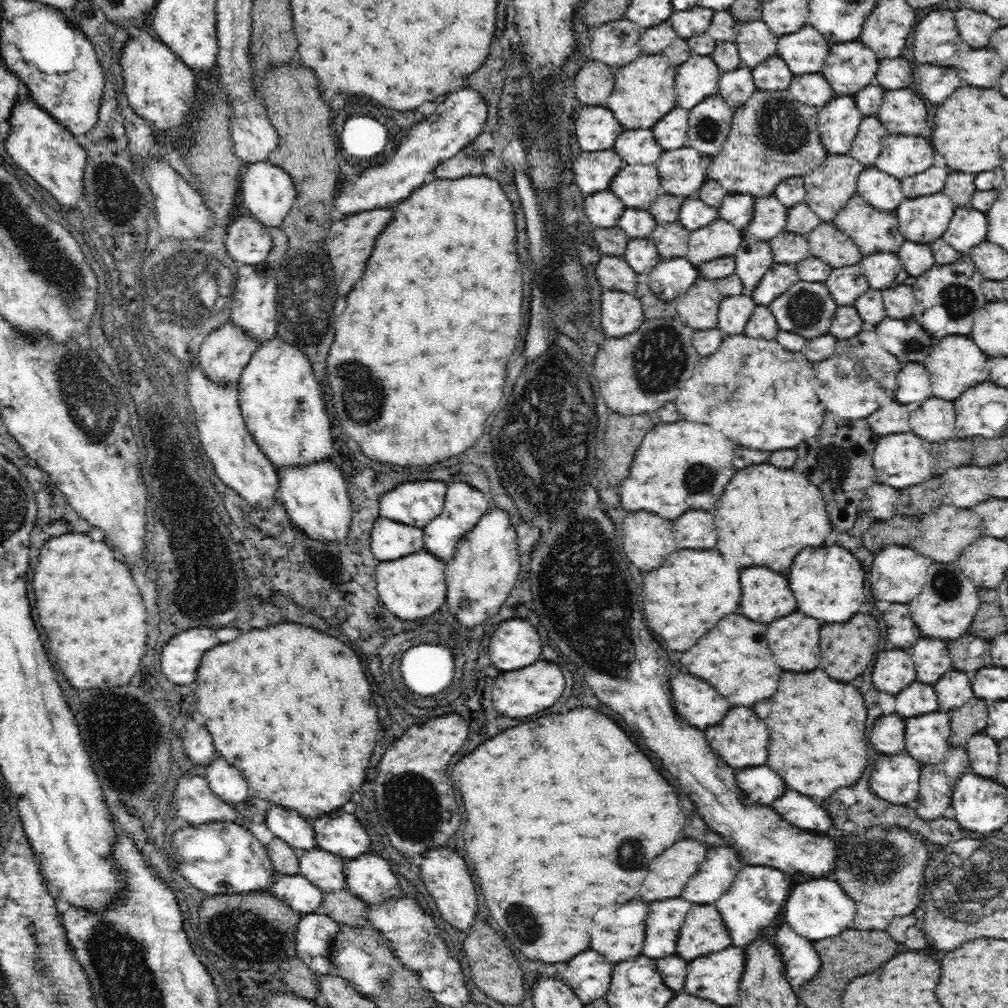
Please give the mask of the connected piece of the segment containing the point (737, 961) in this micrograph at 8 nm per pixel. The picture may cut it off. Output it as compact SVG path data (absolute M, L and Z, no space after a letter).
M736 946L692 960L688 964L686 992L720 1006L734 1004L738 1000L744 960L744 950Z

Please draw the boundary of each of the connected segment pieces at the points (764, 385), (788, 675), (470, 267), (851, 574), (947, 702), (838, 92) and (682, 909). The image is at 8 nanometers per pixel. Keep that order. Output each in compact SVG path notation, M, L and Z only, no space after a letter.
M743 332L725 336L718 352L712 356L701 357L692 376L682 388L676 406L684 420L710 424L714 430L724 430L728 438L736 438L740 446L756 450L782 450L796 448L806 438L818 434L824 422L824 404L814 392L816 366L808 362L802 351L784 350L777 339L756 340L748 338Z
M820 668L812 672L784 672L778 692L768 700L758 702L754 710L768 724L768 766L774 768L792 790L800 790L806 796L828 798L836 788L852 786L862 776L862 770L866 768L866 704L852 684L836 682Z
M484 174L462 176L458 180L434 180L414 190L410 198L400 202L392 216L392 222L378 236L366 272L348 294L348 306L336 324L336 338L328 354L328 382L332 388L334 410L338 414L335 421L337 428L346 428L346 437L354 438L368 458L400 466L436 464L468 450L482 436L486 418L496 410L502 398L506 364L516 348L516 338L522 322L522 298L522 262L518 260L516 252L516 218L512 204L500 188L498 180Z
M824 546L816 552L812 548L802 550L792 566L790 588L794 590L798 608L818 620L826 622L846 622L864 602L864 570L862 564L850 554L850 550L840 546Z
M954 668L942 674L933 685L938 697L938 710L949 712L966 704L974 696L971 680L965 672Z
M856 40L832 46L821 74L833 88L835 96L854 96L870 84L878 68L876 53Z
M682 898L652 902L642 952L654 959L662 954L674 954L676 938L680 934L686 914L690 912L690 906L692 904Z

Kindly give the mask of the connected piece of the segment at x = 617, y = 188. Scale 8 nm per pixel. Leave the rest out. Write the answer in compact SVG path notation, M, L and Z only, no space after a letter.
M658 163L640 166L623 165L609 189L628 208L648 209L662 192Z

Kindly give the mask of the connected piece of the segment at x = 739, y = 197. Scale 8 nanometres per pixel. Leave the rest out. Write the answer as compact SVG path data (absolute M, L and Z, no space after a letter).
M750 193L727 194L720 204L719 218L731 222L738 230L747 228L753 217L755 196Z

